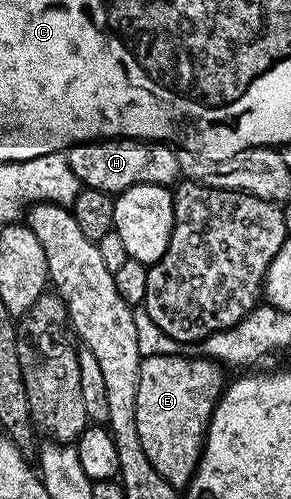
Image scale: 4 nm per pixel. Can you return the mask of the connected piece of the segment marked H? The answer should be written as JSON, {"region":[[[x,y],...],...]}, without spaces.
{"region":[[[108,137],[98,141],[74,143],[67,148],[65,154],[69,169],[73,169],[84,188],[118,193],[133,185],[161,185],[170,188],[180,178],[179,159],[174,150],[176,151],[174,146],[163,141]]]}

